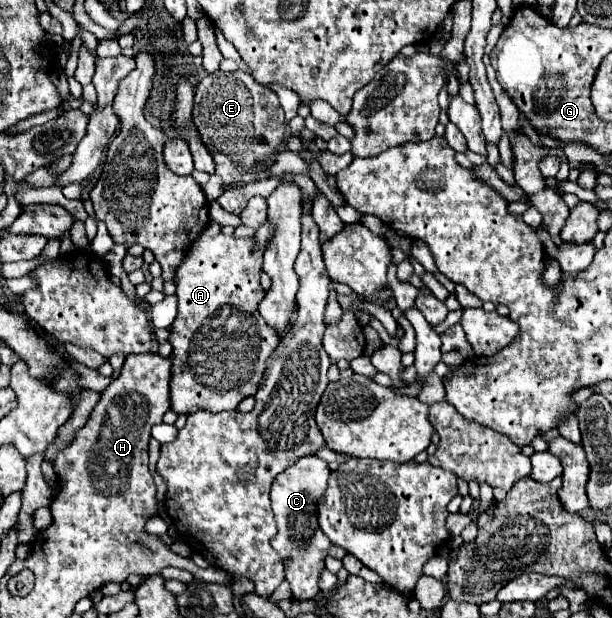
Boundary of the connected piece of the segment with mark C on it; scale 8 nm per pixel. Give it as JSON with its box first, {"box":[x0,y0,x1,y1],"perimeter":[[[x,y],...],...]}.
{"box":[271,455,331,601],"perimeter":[[[309,455],[279,473],[271,485],[271,505],[279,529],[277,535],[271,539],[271,545],[285,565],[285,581],[291,585],[293,599],[297,601],[305,601],[321,593],[319,575],[325,569],[325,557],[329,555],[331,541],[319,529],[317,503],[319,497],[323,497],[325,493],[329,475],[331,469],[327,461],[319,459],[317,455]]]}

